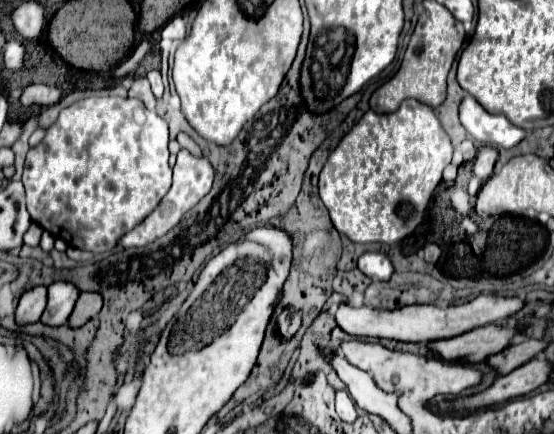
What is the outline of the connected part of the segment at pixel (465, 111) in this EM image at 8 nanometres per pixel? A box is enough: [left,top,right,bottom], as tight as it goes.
[460,94,526,148]

